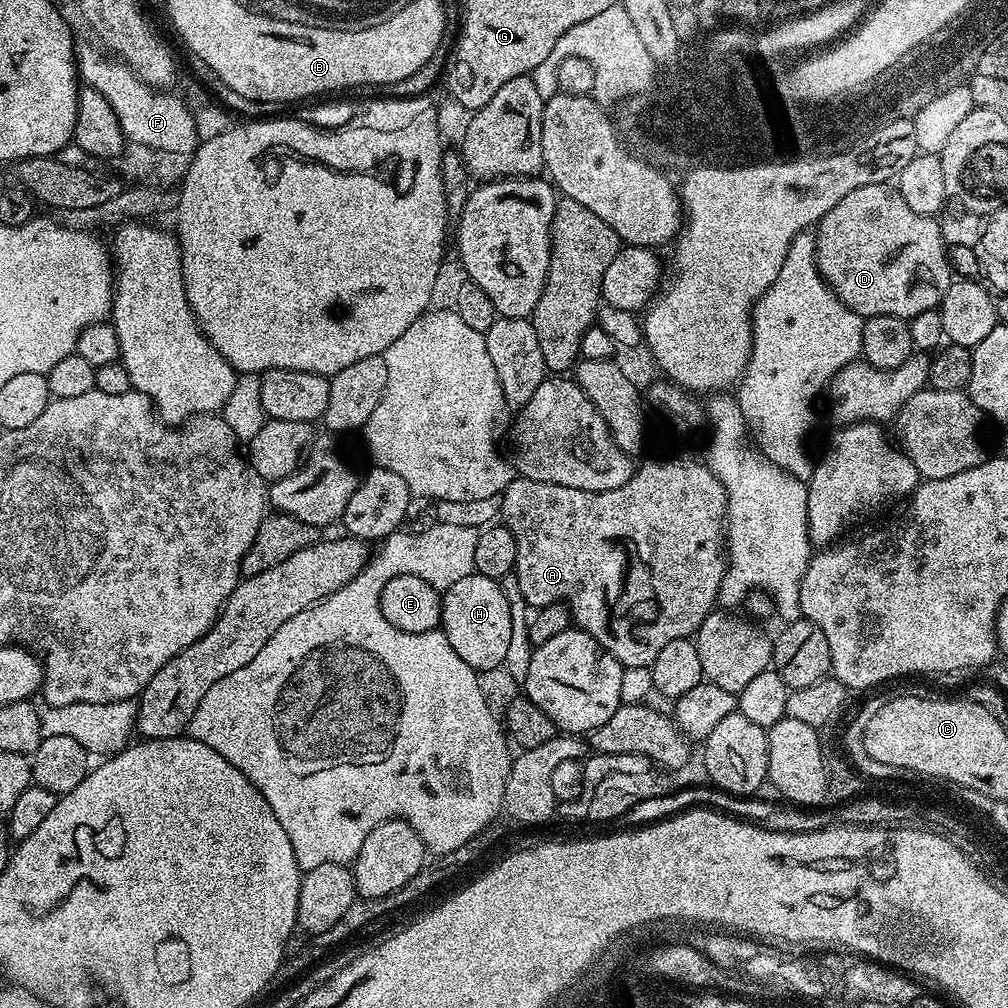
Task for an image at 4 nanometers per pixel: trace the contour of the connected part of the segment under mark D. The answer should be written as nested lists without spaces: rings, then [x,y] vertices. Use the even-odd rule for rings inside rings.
[[[867,184],[866,186],[858,186],[858,190],[850,190],[850,194],[846,194],[846,198],[842,198],[842,202],[838,202],[838,206],[834,206],[834,210],[830,210],[820,219],[814,235],[816,237],[816,258],[814,263],[816,269],[820,272],[820,277],[832,288],[833,294],[847,308],[854,310],[859,316],[865,318],[869,316],[893,316],[894,318],[902,318],[909,321],[918,314],[923,314],[925,310],[939,308],[946,290],[950,290],[952,285],[954,269],[948,259],[948,249],[940,229],[940,220],[934,216],[914,214],[914,210],[910,210],[910,206],[906,206],[906,202],[900,197],[899,191],[888,184]]]

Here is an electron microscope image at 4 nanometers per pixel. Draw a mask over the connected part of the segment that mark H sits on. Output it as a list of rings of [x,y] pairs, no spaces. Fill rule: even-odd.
[[[479,574],[463,576],[451,581],[443,589],[442,630],[454,646],[454,654],[462,658],[477,673],[490,670],[506,658],[506,649],[510,647],[510,602],[502,594],[500,582]]]

